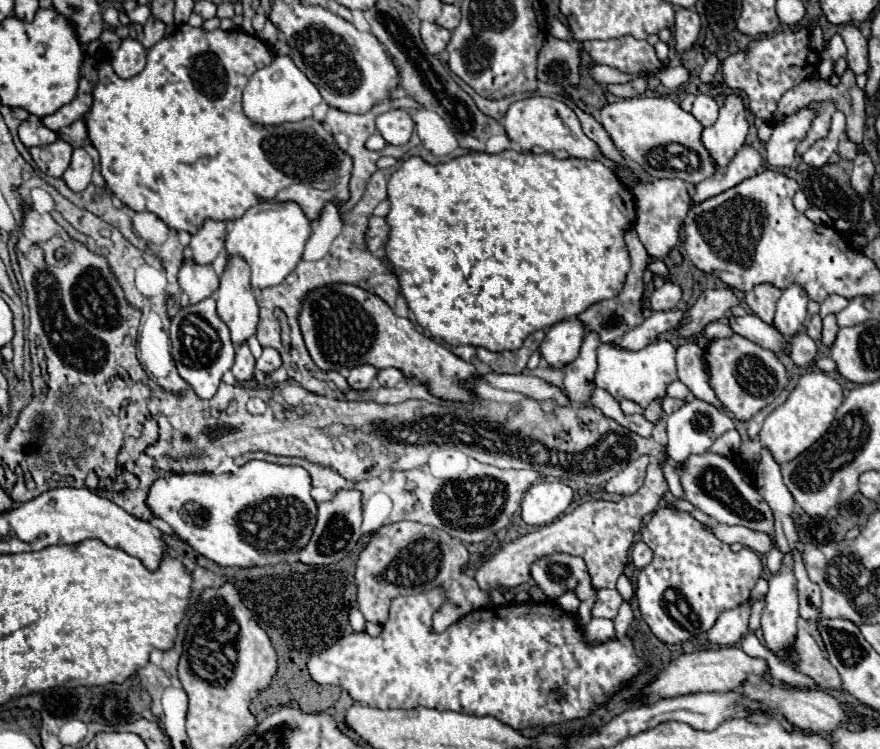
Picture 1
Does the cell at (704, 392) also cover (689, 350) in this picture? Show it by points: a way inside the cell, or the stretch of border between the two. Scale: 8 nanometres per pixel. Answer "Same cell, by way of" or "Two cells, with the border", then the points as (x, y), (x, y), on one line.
Same cell, by way of (697, 371)

